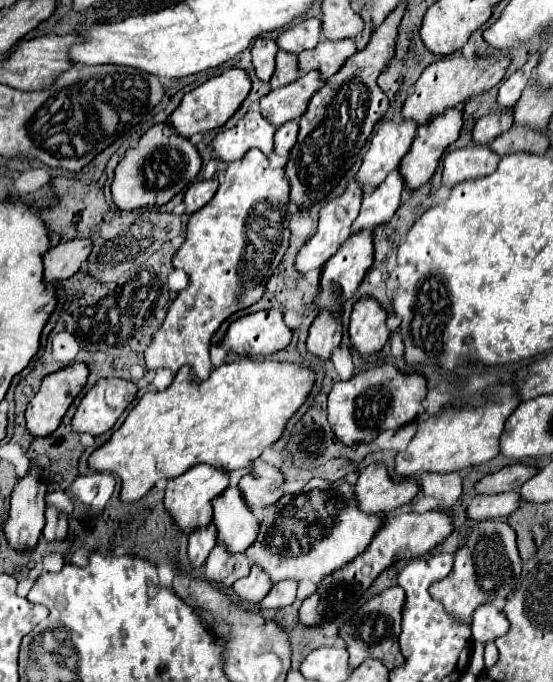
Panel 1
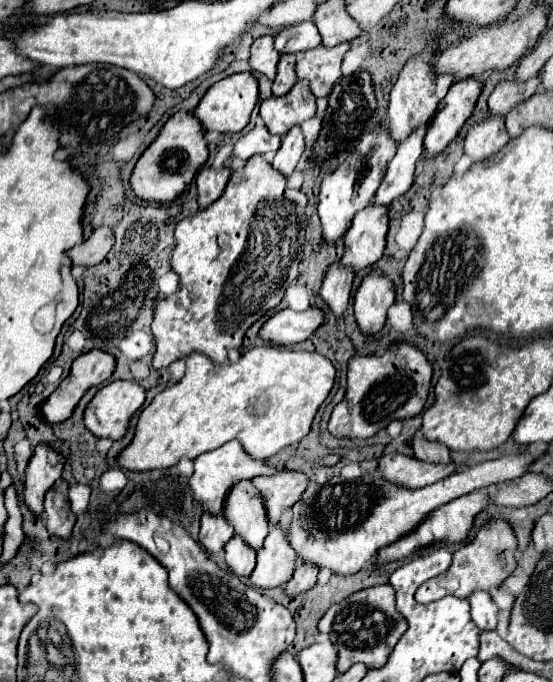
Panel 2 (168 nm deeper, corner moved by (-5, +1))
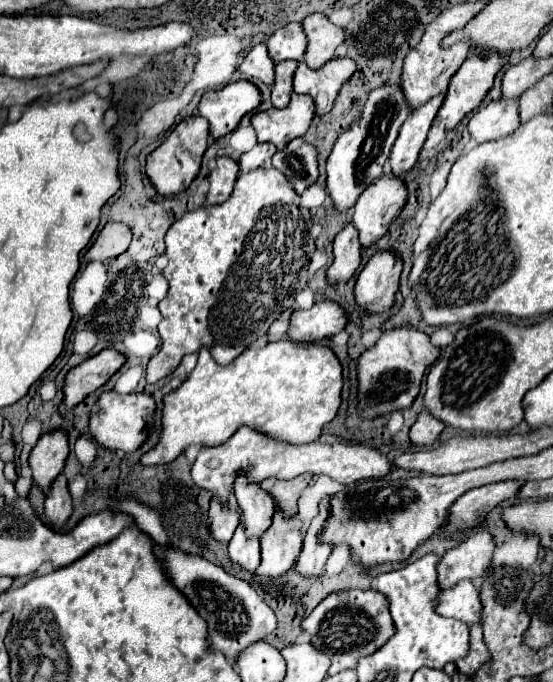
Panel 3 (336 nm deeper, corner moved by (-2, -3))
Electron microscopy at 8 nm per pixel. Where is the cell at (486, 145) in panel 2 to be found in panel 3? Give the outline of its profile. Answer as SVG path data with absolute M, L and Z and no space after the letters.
M501 98L497 102L489 102L477 108L469 122L469 134L477 142L487 142L509 136L519 128L519 124L519 102Z

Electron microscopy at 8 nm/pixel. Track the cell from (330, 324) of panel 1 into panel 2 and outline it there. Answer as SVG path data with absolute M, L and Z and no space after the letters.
M334 262L328 268L328 274L322 282L320 296L328 304L330 312L336 316L336 320L340 320L346 314L348 300L350 300L352 278L354 278L354 274L352 274L350 268L342 268L338 262Z

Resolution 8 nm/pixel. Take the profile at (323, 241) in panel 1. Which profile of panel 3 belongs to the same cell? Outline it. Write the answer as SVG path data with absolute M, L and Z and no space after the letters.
M387 82L385 86L373 90L363 104L363 114L357 118L347 132L343 132L329 158L327 158L327 190L333 198L333 206L337 210L349 210L355 206L361 192L371 184L377 176L381 176L383 166L389 158L391 146L395 144L397 132L409 114L409 106L405 104L405 96L401 92L401 84Z

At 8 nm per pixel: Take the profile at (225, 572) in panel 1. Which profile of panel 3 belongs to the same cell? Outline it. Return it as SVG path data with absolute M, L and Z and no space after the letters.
M237 526L231 542L229 542L229 556L233 562L243 566L249 572L255 572L255 568L261 562L261 552L259 552L259 540L249 538L243 530L243 526Z

